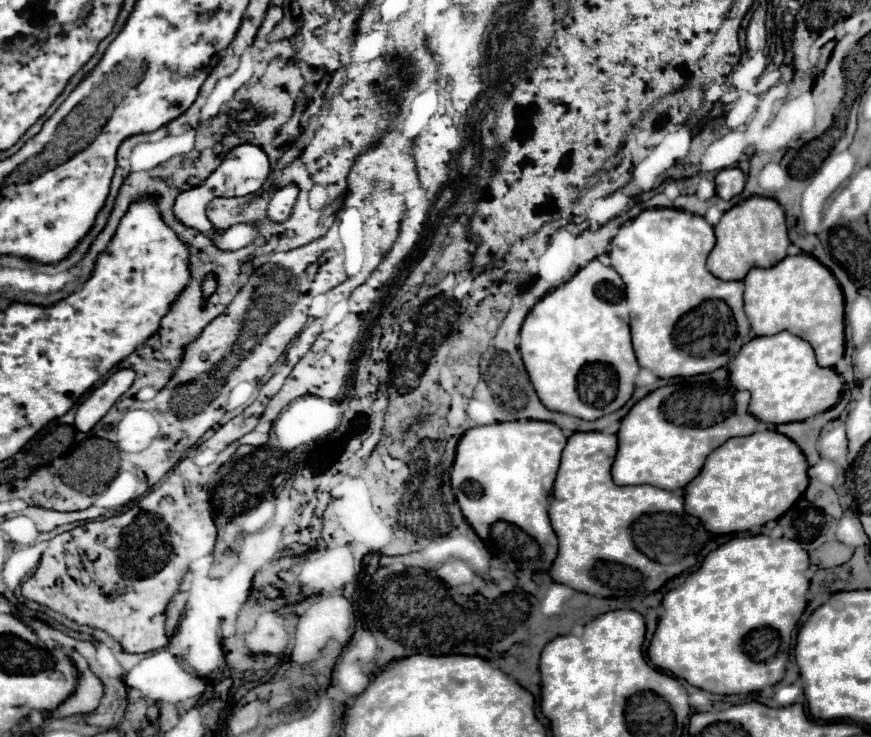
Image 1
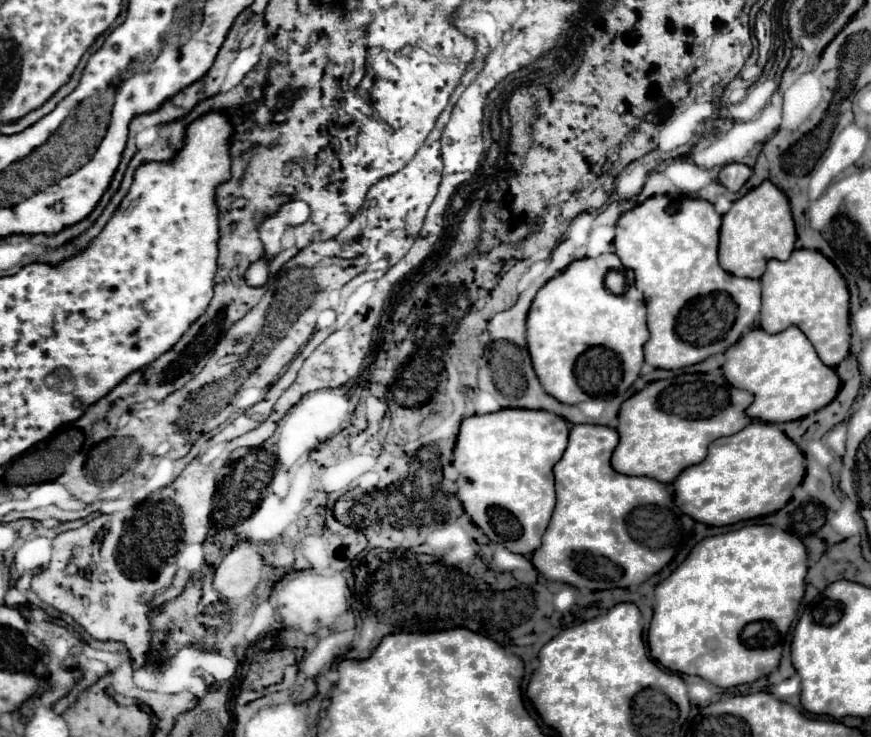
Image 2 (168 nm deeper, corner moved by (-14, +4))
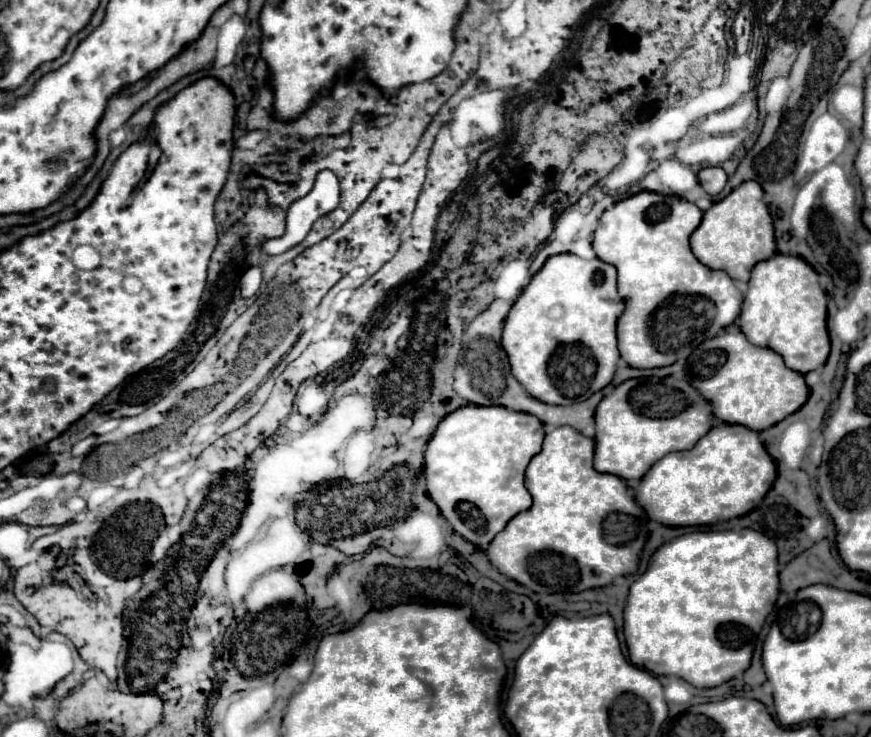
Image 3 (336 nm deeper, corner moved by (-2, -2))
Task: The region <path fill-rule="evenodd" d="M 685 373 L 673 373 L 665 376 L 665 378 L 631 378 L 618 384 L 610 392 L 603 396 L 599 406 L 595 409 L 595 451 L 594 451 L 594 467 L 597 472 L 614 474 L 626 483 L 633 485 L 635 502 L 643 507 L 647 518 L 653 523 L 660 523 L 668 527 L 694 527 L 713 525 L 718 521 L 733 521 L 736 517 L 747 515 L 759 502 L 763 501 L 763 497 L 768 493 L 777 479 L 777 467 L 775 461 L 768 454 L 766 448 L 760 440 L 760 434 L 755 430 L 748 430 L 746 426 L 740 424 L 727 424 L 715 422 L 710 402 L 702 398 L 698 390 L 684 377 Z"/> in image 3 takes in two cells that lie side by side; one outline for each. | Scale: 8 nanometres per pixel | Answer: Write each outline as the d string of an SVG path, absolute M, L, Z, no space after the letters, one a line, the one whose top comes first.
M673 373L665 378L631 378L618 384L603 396L595 409L595 451L594 467L597 472L614 474L628 484L637 483L647 470L671 452L691 450L701 437L713 428L713 417L710 402L702 398L698 390L684 377L685 373Z
M715 422L713 428L695 443L691 450L680 450L663 455L637 483L633 484L635 502L643 507L653 523L668 527L713 525L718 521L733 521L747 515L768 493L777 479L775 461L760 440L760 434L740 424Z

